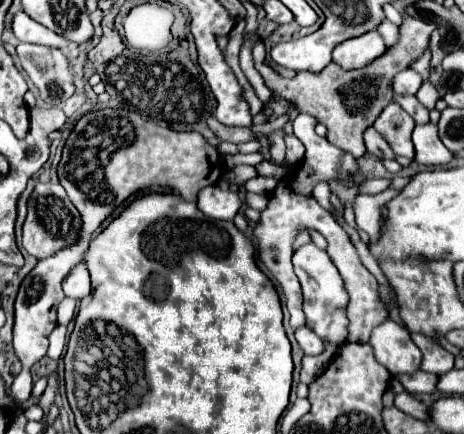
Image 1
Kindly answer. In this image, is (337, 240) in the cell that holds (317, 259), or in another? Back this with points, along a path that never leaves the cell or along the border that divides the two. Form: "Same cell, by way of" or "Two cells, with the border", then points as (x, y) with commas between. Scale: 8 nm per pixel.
Two cells, with the border (327, 251), (331, 256), (332, 262), (339, 268), (349, 294), (349, 304), (346, 310), (346, 316), (349, 320), (349, 333)

